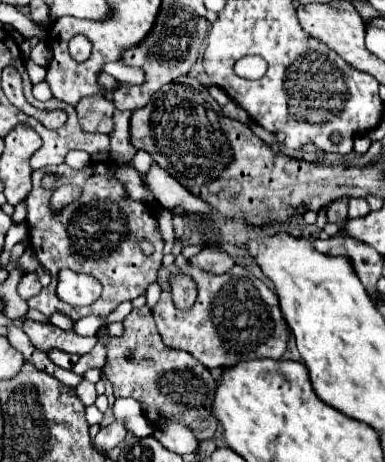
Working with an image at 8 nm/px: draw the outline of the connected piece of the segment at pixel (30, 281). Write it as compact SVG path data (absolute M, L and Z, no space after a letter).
M25 274L25 276L21 278L21 282L19 282L17 292L19 292L19 296L21 296L21 298L29 300L29 298L37 296L37 294L41 292L41 288L43 288L43 286L41 286L41 282L39 282L37 274Z

